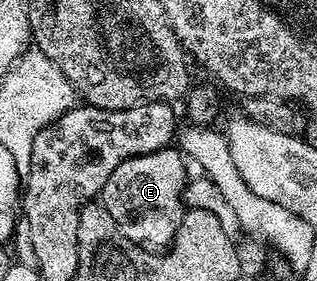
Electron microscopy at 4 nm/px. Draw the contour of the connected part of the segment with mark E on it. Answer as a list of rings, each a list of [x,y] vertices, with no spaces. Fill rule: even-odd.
[[[169,146],[122,162],[122,166],[118,166],[118,170],[114,170],[110,178],[106,178],[106,186],[102,186],[98,200],[103,204],[106,214],[110,214],[114,222],[118,222],[118,230],[122,230],[122,234],[126,234],[130,242],[148,252],[163,253],[171,248],[172,239],[178,234],[178,226],[186,211],[184,179],[187,178],[188,172],[184,169],[184,164],[186,165],[186,157],[179,147]]]

